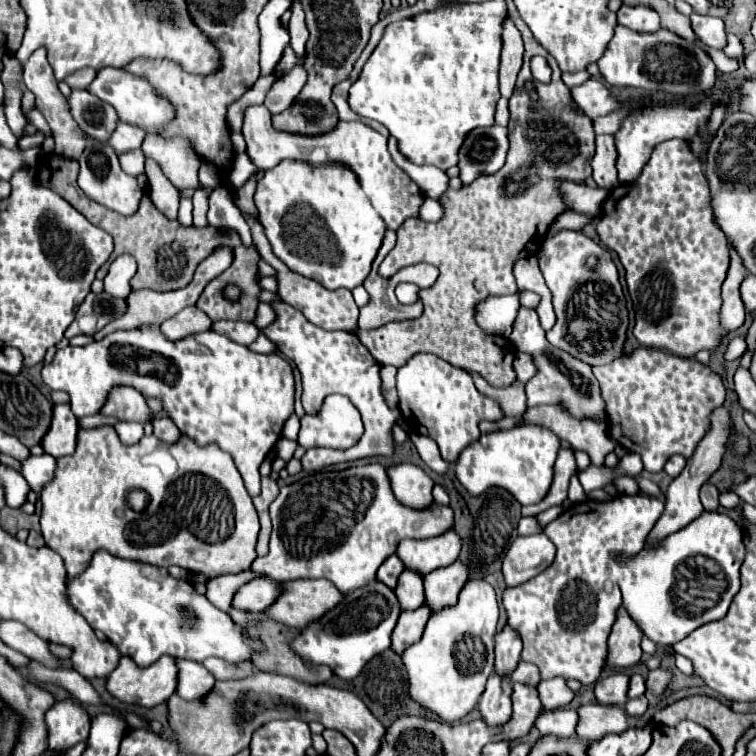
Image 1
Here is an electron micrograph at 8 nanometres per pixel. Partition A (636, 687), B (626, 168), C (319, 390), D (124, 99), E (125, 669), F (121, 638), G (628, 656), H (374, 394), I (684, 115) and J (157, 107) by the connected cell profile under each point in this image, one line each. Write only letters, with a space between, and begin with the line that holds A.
A
B I
C H
D J
E
F
G

